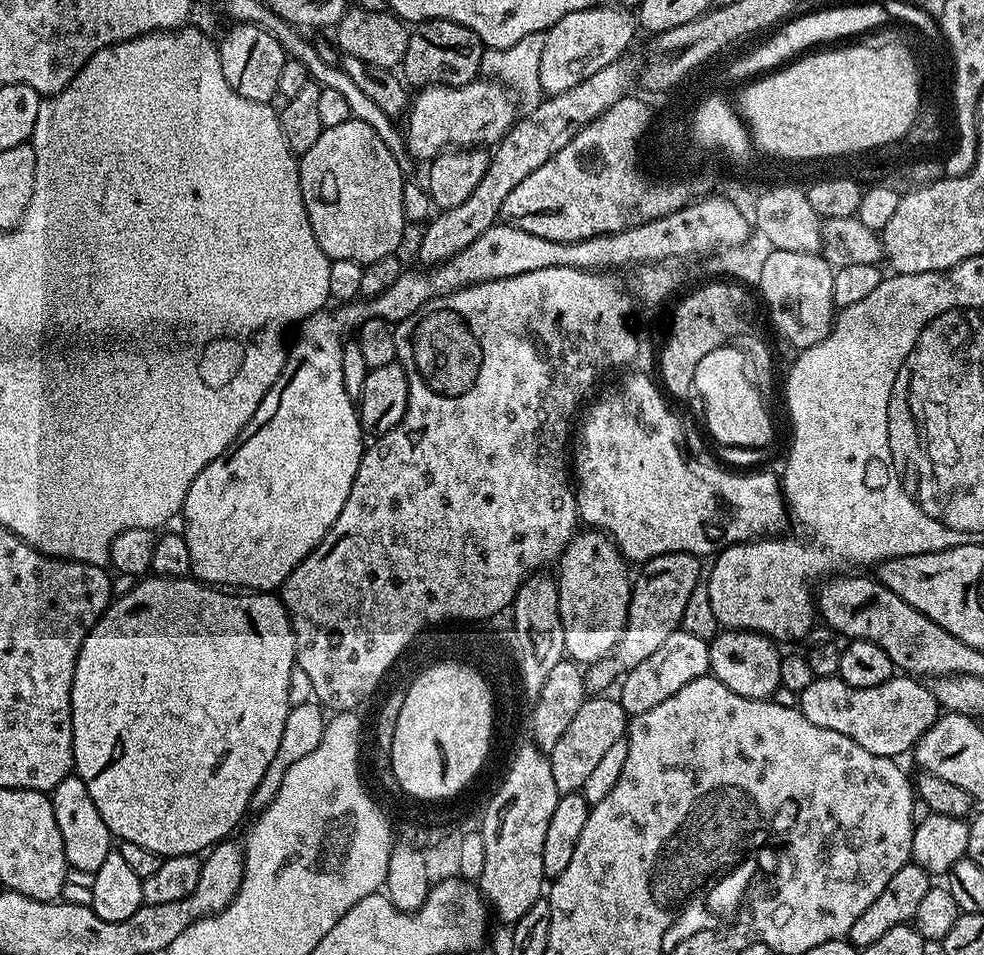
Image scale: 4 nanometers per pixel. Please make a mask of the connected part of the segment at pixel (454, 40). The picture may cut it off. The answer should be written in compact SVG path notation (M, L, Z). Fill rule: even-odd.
M425 20L411 29L402 65L403 79L415 86L468 84L480 76L484 49L482 41L466 26L449 20Z

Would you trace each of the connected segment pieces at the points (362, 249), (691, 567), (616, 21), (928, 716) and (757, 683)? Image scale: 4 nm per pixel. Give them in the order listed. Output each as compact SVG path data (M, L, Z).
M350 119L338 126L323 129L318 142L299 157L298 163L306 214L310 218L314 238L318 238L318 246L322 246L329 260L366 265L401 251L400 243L404 240L406 229L402 214L402 190L406 183L406 172L398 166L394 154L386 150L382 138L378 138L378 134L374 134L366 122Z
M671 552L670 554L658 554L639 565L640 573L637 576L635 573L632 580L628 621L618 638L618 642L601 660L595 660L593 664L587 665L584 673L585 685L593 693L603 693L608 690L612 683L613 687L623 677L624 673L629 672L634 666L638 666L638 662L650 658L650 654L654 654L654 650L658 650L658 646L662 646L662 642L666 642L666 638L670 638L670 634L681 627L682 614L686 610L686 601L690 598L690 594L694 594L694 590L702 580L700 564L702 564L702 560L699 556L691 556L689 552Z
M587 8L566 14L546 32L546 46L542 49L542 90L548 96L560 95L578 86L603 67L619 61L638 33L638 25L631 11L624 8Z
M894 674L886 682L878 686L850 686L839 675L818 676L812 679L806 690L798 693L798 707L800 713L806 718L806 722L814 722L814 726L822 726L826 730L838 730L838 734L846 734L858 746L870 750L870 754L900 758L903 752L911 753L916 743L934 726L937 716L942 709L934 698L931 687L923 679L912 674Z
M729 628L727 630L721 630L712 637L708 649L710 650L710 672L711 675L715 676L717 680L722 682L722 686L730 686L730 690L734 694L742 694L742 698L754 698L755 700L767 700L769 698L775 697L780 688L780 657L782 655L781 649L779 648L777 641L773 640L770 636L763 636L760 632L747 632L741 628Z

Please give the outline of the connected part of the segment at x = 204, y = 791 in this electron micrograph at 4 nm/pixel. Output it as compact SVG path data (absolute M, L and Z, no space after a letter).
M152 574L152 575L149 575L149 576L148 576L148 577L147 577L147 578L144 578L144 579L141 579L141 580L140 580L140 581L139 581L139 582L138 582L138 583L136 583L136 585L135 585L135 586L134 586L134 588L133 588L133 589L132 589L132 590L130 590L130 592L129 592L129 593L128 593L128 594L126 594L126 595L125 595L125 596L117 596L117 597L115 597L115 599L113 599L113 601L112 601L112 603L111 603L111 604L109 604L109 606L108 606L108 609L106 609L106 610L105 610L105 612L104 612L104 613L103 613L103 614L102 614L102 618L101 618L101 619L100 619L100 620L99 620L99 622L98 622L98 623L97 623L97 624L96 624L96 625L94 625L94 626L93 626L93 627L92 627L92 629L91 629L91 630L90 630L90 634L89 634L89 635L88 635L88 636L87 636L87 638L86 638L86 639L85 639L85 640L84 640L84 641L83 641L83 642L82 642L82 650L81 650L81 651L80 651L80 653L79 653L79 654L78 654L78 658L77 658L77 659L76 659L76 669L75 669L75 670L74 670L74 678L73 678L73 679L72 679L72 762L73 762L73 765L74 765L74 772L75 772L75 775L77 775L77 776L80 776L80 777L81 777L81 778L82 778L82 782L86 782L86 790L90 790L90 798L94 798L94 806L98 806L98 814L102 814L102 822L106 822L106 826L107 826L107 827L108 827L108 828L109 828L109 830L111 830L111 832L112 832L112 835L113 835L113 837L115 837L115 839L116 839L116 840L117 840L117 841L121 841L121 840L125 840L125 841L126 841L126 842L135 842L135 844L136 844L136 845L138 845L138 846L146 846L146 850L154 850L154 854L158 854L158 855L159 855L159 856L160 856L160 857L161 857L161 858L163 858L163 857L166 857L166 856L177 856L177 855L178 855L178 854L190 854L190 855L191 855L191 856L195 856L195 855L197 855L197 854L204 854L204 853L207 853L207 852L208 852L208 851L209 851L209 849L211 849L211 848L212 848L212 847L213 847L213 846L215 846L215 845L217 845L217 844L219 844L219 843L220 843L220 841L222 841L222 840L227 840L227 839L229 839L229 837L231 837L231 836L232 836L232 835L233 835L233 833L232 833L232 831L234 831L234 830L235 830L235 828L236 828L236 827L238 827L238 826L239 826L239 824L240 824L240 819L242 819L242 818L243 818L243 816L246 816L246 813L247 813L247 812L248 812L248 803L249 803L249 802L250 802L250 798L251 798L251 797L252 797L252 795L253 795L253 794L254 794L254 786L258 786L258 782L262 782L262 774L266 774L266 766L270 766L270 762L271 762L271 760L272 760L272 759L274 759L274 754L278 754L278 742L282 742L282 726L283 726L283 724L284 724L284 723L286 723L286 714L287 714L287 713L288 713L288 710L289 710L289 707L290 707L290 699L289 699L289 700L288 700L288 695L290 695L290 694L291 694L291 692L292 692L292 672L293 672L293 676L294 676L294 669L295 669L295 668L296 668L296 643L295 643L295 642L294 642L294 630L293 630L293 629L292 629L292 623L291 623L291 622L290 622L290 618L289 618L289 617L288 617L288 611L287 611L287 610L285 610L285 608L284 608L284 604L283 604L283 602L282 602L282 601L280 601L280 598L279 598L279 595L276 595L276 594L273 594L273 593L272 593L272 592L253 592L253 591L249 591L249 592L248 592L248 593L247 593L247 594L237 594L237 593L236 593L236 592L235 592L235 591L232 591L232 590L221 590L221 589L220 589L220 588L219 588L219 587L216 587L216 586L209 586L209 585L207 585L207 584L205 584L205 583L203 583L203 582L201 582L201 581L199 581L199 580L197 580L197 579L195 579L195 578L177 578L177 577L174 577L174 576L158 576L158 575L155 575L155 574Z

